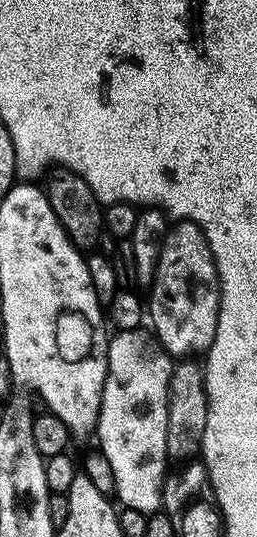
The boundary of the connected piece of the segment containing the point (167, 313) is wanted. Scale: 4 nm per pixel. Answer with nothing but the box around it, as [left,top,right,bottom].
[149,220,219,358]

